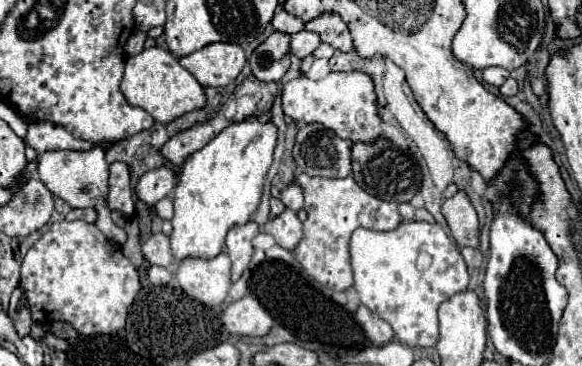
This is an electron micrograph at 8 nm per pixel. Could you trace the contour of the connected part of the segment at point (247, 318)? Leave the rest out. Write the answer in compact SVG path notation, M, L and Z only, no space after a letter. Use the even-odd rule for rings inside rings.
M243 296L223 310L223 326L235 336L265 336L273 318L255 296Z

